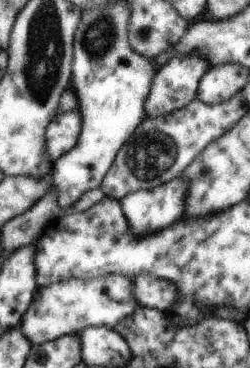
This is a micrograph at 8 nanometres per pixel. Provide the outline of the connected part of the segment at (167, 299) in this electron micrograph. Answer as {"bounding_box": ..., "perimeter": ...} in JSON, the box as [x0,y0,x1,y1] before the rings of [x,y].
{"bounding_box":[131,274,177,310],"perimeter":[[[141,274],[141,276],[132,276],[131,278],[134,280],[134,294],[138,298],[140,307],[169,310],[175,304],[177,290],[171,282],[159,280],[151,274]]]}

